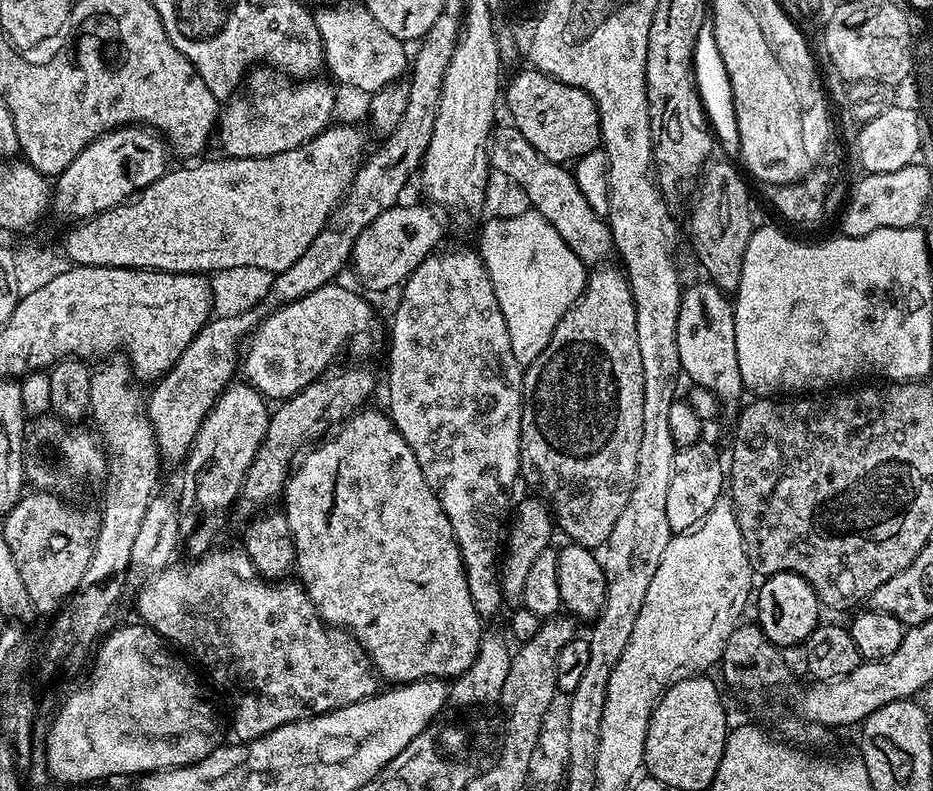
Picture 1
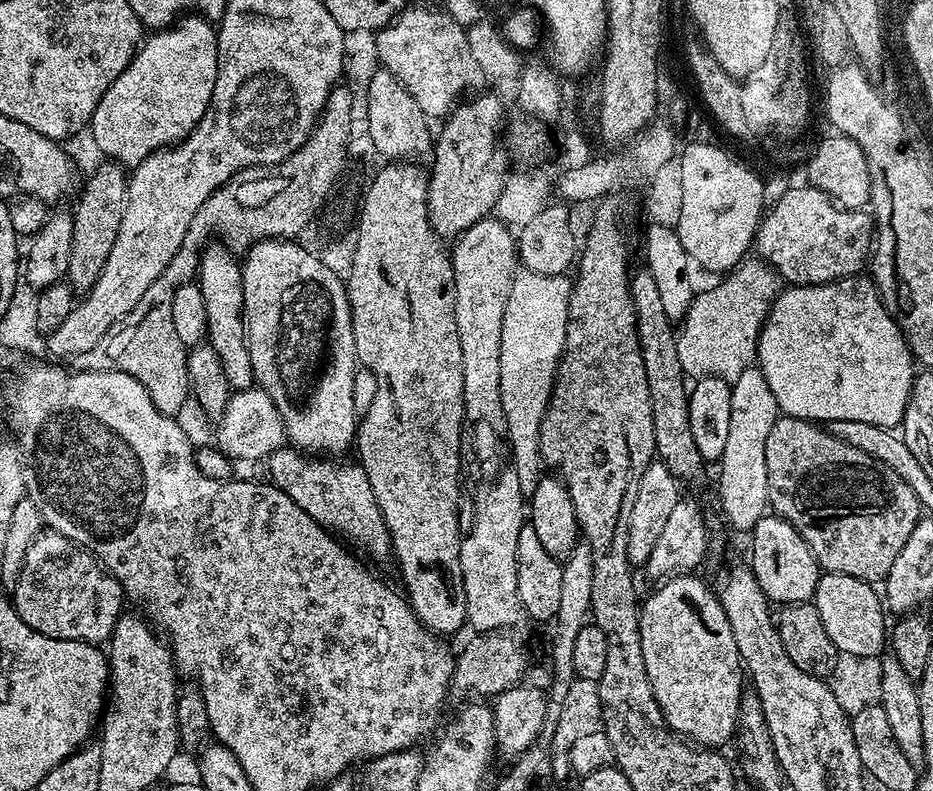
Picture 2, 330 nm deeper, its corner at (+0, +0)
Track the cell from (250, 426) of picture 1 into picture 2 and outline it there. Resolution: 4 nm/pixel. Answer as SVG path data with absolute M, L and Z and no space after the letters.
M209 242L200 254L198 283L202 290L202 302L206 304L208 335L206 342L218 354L222 374L226 374L229 389L253 387L248 331L244 325L244 291L242 290L242 264L237 253L225 244Z

